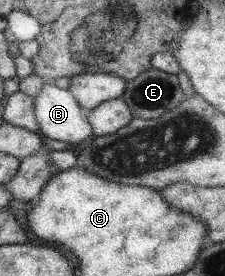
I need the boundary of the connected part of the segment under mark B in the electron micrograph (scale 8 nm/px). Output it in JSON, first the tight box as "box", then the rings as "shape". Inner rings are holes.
{"box":[34,83,93,145],"shape":[[[44,83],[34,98],[34,115],[43,139],[70,145],[89,140],[93,134],[86,119],[88,113],[67,88],[61,89],[53,83]]]}

